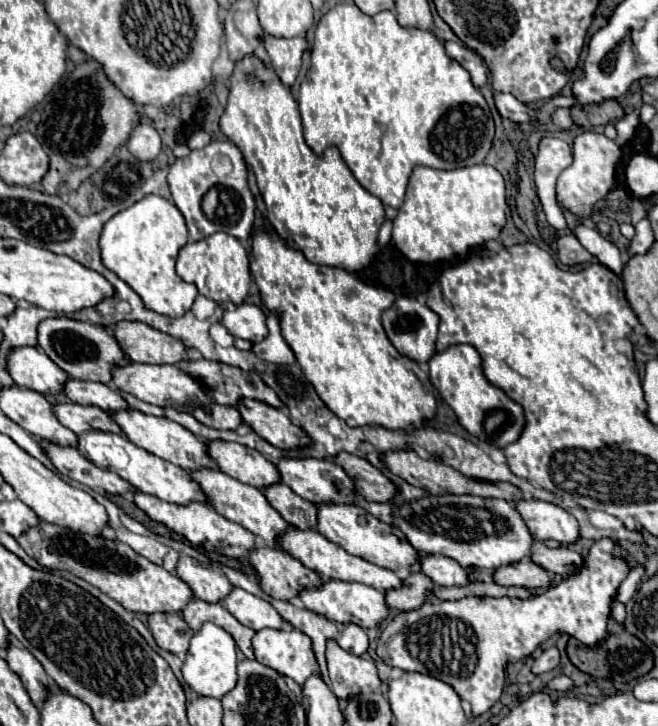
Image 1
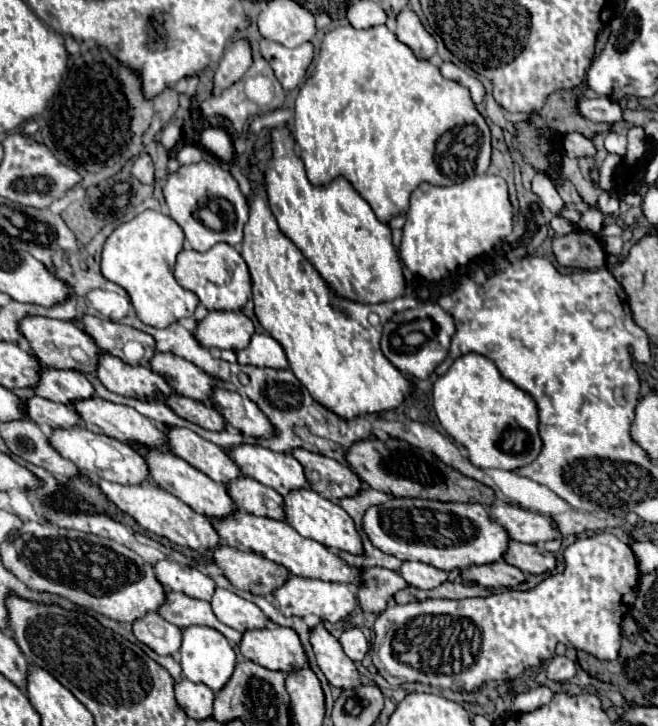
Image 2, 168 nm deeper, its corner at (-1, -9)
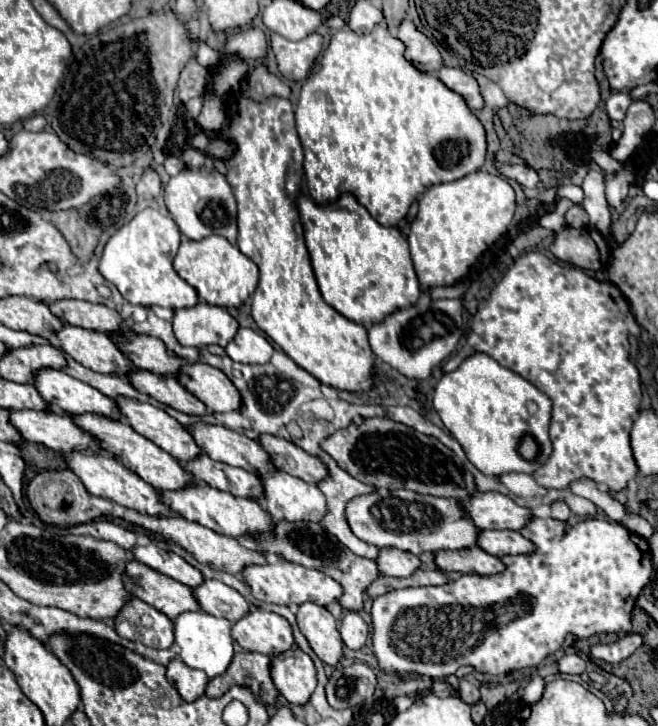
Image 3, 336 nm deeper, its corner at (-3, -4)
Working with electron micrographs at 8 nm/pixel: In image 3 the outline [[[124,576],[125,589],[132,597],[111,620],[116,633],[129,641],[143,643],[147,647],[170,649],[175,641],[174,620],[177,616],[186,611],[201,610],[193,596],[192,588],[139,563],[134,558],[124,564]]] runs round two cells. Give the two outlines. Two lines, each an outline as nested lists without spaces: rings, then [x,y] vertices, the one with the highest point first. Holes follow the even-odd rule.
[[[131,558],[124,564],[124,585],[131,596],[175,620],[180,613],[200,611],[192,588]]]
[[[133,596],[111,623],[121,637],[147,647],[170,649],[175,641],[174,620]]]

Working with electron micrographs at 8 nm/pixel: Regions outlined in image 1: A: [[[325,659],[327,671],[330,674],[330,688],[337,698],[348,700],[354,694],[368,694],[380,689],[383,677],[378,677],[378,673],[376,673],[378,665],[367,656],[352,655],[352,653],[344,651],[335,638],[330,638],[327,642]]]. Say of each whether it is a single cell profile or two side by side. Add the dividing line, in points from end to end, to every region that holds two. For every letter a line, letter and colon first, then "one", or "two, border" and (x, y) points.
A: one

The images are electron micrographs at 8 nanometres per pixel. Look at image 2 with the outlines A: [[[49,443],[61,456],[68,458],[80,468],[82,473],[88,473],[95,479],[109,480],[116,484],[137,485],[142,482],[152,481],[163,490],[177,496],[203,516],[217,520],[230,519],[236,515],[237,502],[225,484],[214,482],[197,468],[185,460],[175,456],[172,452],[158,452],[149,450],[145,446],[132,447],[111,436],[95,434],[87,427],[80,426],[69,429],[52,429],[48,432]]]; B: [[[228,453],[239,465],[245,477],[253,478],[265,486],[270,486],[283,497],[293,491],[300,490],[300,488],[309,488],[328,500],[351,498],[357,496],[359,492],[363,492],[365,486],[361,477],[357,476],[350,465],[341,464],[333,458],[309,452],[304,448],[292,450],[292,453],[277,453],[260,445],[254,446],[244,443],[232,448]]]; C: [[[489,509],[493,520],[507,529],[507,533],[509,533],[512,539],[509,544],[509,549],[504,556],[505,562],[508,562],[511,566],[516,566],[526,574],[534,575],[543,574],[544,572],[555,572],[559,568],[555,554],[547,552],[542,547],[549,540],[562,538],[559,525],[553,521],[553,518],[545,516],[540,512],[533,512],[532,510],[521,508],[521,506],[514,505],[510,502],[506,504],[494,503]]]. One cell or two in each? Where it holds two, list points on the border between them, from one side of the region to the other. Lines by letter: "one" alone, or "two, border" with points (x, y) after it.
A: two, border (134, 447), (146, 460), (150, 480)
B: two, border (292, 453), (304, 469), (308, 487)
C: two, border (512, 540), (527, 543), (541, 545)

